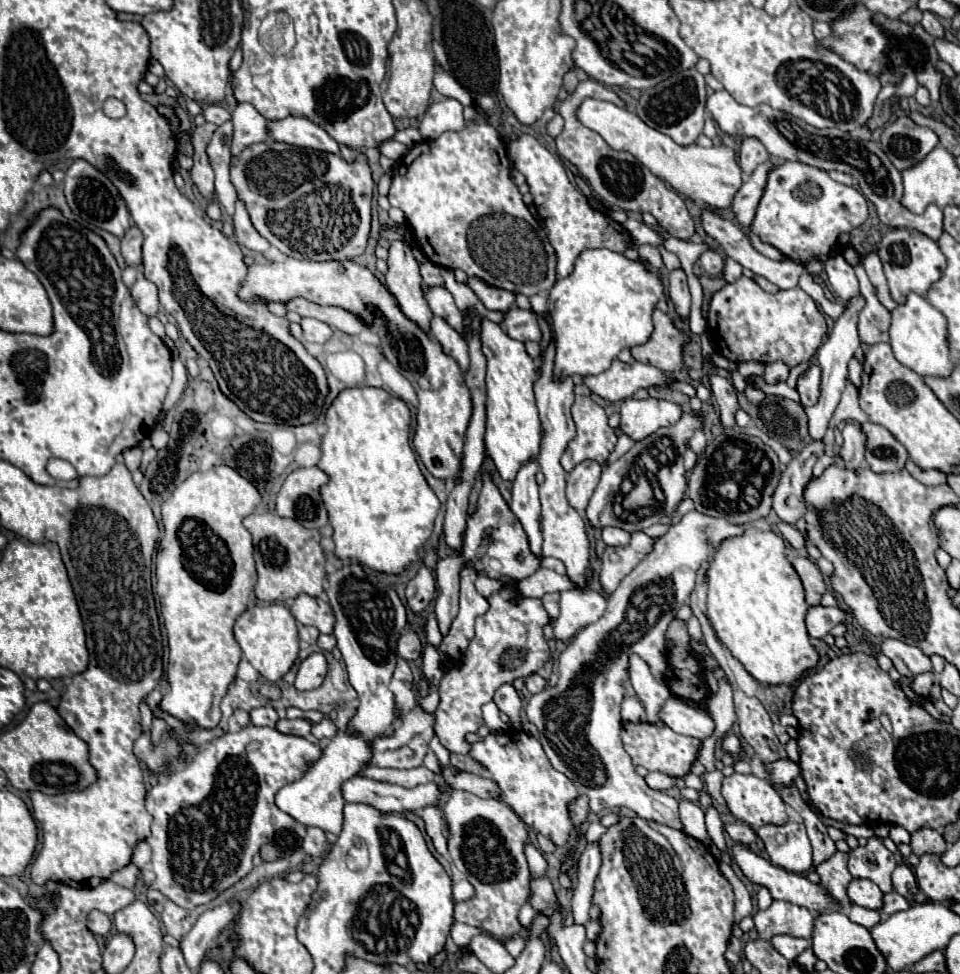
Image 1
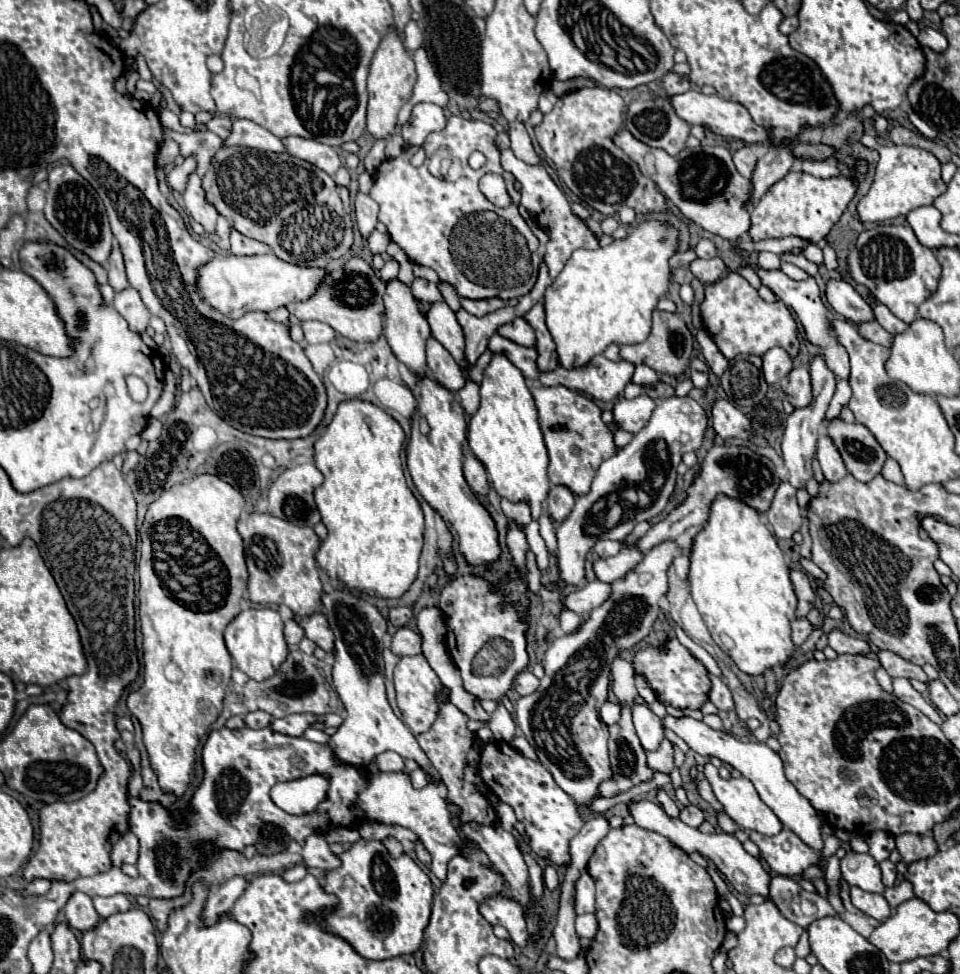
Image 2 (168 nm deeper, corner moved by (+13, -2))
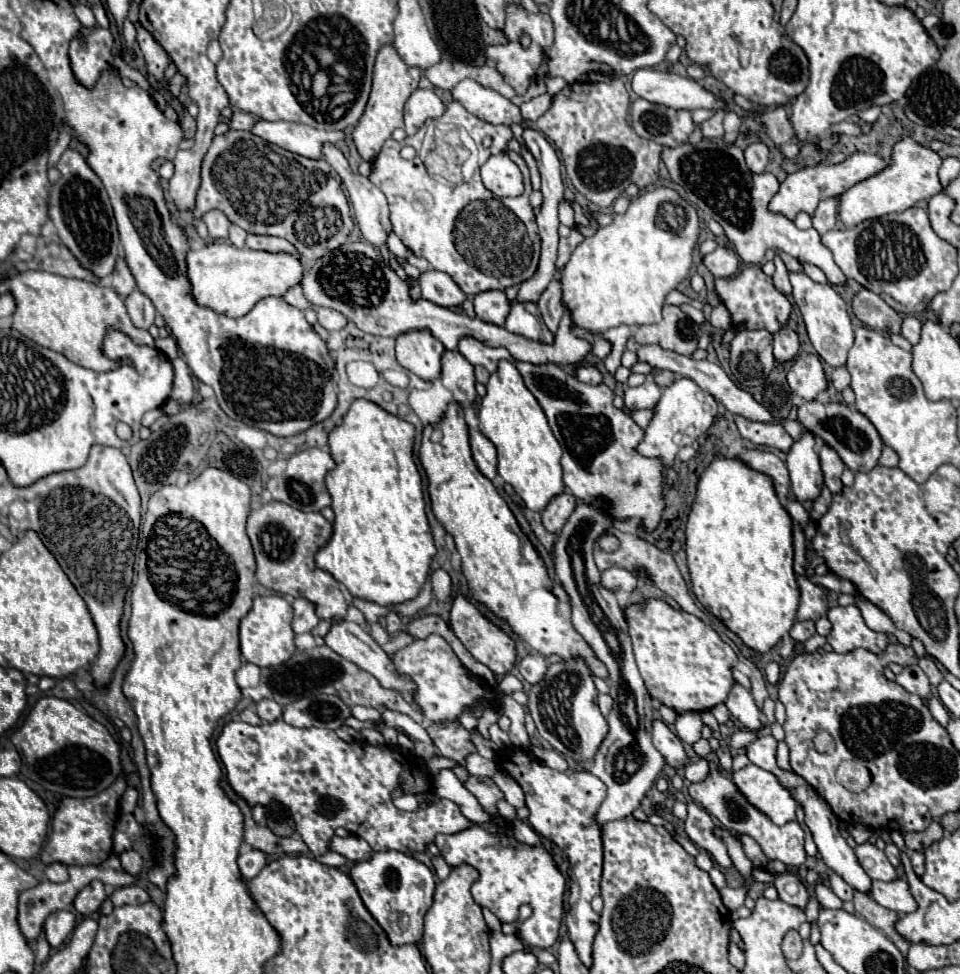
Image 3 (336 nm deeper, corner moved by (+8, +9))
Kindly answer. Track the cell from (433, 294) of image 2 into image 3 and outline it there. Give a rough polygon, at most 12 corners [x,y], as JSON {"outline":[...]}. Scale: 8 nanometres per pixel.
{"outline":[[449,274],[419,276],[421,296],[439,306],[459,306],[467,296]]}

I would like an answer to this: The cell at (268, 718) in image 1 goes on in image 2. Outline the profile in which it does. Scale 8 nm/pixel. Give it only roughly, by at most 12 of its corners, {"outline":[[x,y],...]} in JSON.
{"outline":[[266,711],[244,715],[250,729],[268,727],[272,717]]}

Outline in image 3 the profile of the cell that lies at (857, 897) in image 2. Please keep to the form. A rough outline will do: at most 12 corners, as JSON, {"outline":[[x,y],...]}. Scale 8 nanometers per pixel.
{"outline":[[873,880],[869,896],[893,912],[917,910],[905,880]]}

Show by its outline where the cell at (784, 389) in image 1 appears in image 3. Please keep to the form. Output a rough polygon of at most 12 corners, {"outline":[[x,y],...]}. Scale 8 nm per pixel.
{"outline":[[807,428],[789,448],[785,462],[791,494],[815,500],[823,472],[815,436]]}

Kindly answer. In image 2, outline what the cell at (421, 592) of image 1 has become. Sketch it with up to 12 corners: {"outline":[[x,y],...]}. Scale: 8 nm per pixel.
{"outline":[[410,607],[390,609],[388,621],[404,627],[412,617]]}

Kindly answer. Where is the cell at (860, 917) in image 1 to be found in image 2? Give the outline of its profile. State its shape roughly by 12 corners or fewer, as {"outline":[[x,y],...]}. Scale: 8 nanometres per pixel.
{"outline":[[830,857],[824,879],[830,905],[842,915],[844,905],[838,897],[840,859]]}

